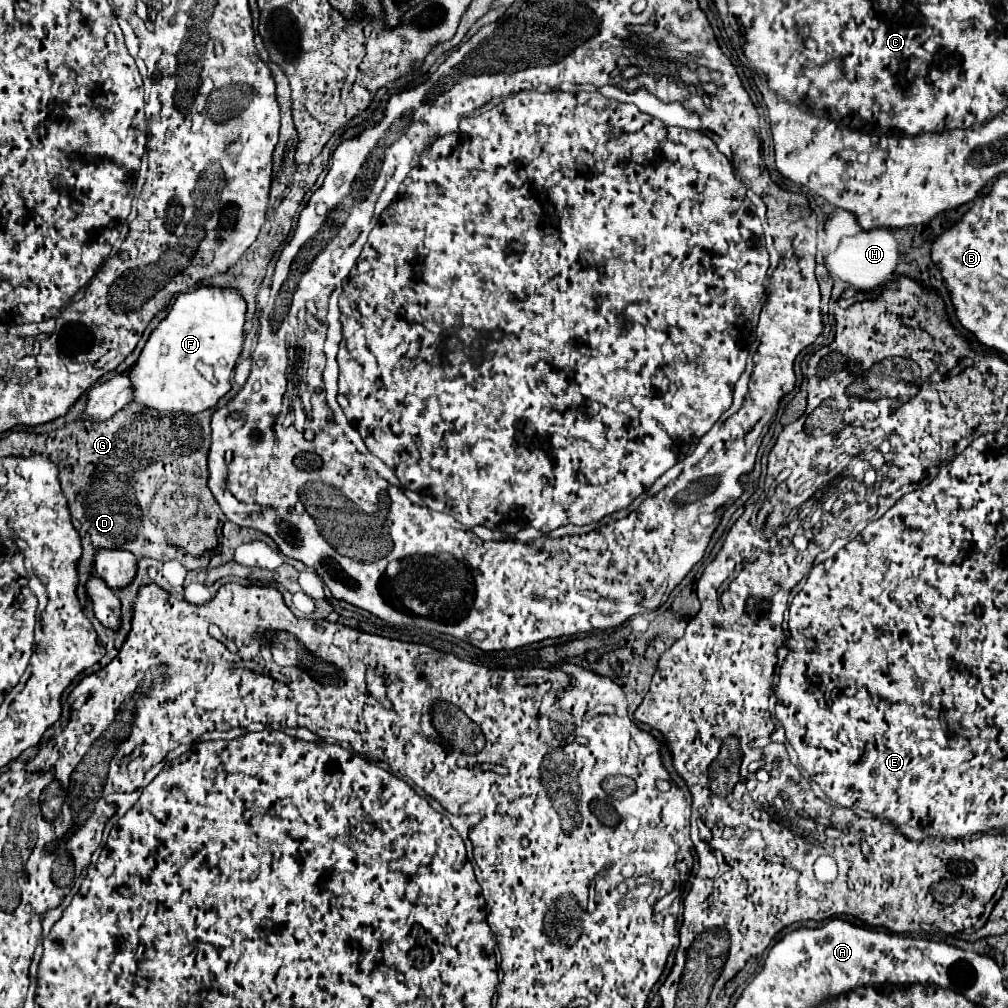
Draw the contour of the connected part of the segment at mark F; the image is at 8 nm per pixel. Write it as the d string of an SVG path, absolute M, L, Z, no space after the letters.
M200 286L192 292L180 294L172 304L168 316L150 334L138 362L130 370L134 402L140 402L158 412L190 412L198 414L216 408L218 400L232 388L232 370L244 344L244 314L246 302L240 288L234 286Z

